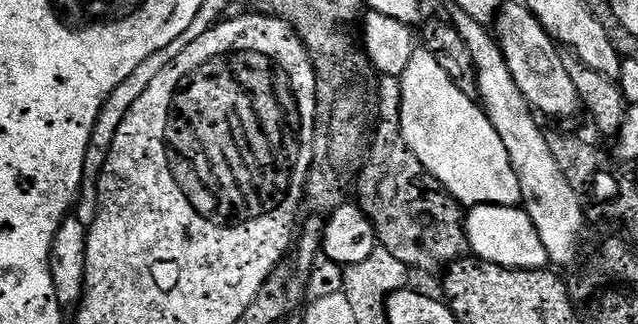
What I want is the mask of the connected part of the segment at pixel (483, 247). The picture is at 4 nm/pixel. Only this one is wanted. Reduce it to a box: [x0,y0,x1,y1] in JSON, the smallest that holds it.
[464,204,550,269]

